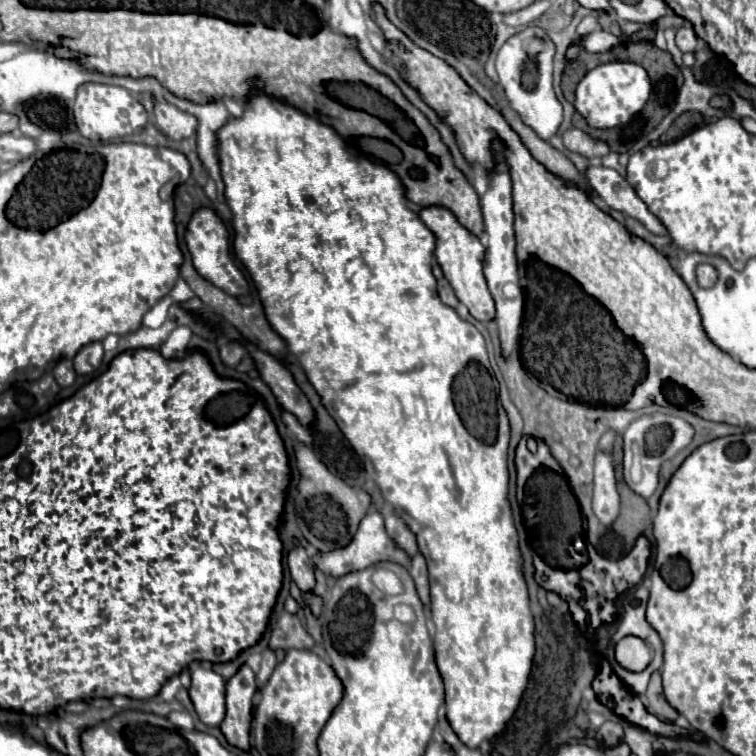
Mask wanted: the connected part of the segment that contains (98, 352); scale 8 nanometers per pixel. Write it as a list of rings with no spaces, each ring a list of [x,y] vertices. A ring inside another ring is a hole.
[[[92,342],[86,344],[74,358],[74,370],[76,374],[92,374],[94,370],[100,368],[104,358],[104,348],[102,342]]]

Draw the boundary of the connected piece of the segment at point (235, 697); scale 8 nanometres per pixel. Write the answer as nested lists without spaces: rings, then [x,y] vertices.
[[[248,664],[226,682],[226,718],[220,724],[222,734],[232,746],[250,748],[250,720],[252,720],[252,696],[256,692],[256,674]]]

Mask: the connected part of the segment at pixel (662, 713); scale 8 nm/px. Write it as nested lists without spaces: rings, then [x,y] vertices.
[[[654,672],[654,674],[652,674],[652,680],[650,680],[648,690],[646,690],[646,698],[648,698],[650,710],[652,710],[658,718],[662,718],[662,720],[666,720],[666,722],[674,722],[674,720],[678,718],[678,712],[666,702],[666,698],[664,698],[664,694],[662,694],[660,672]]]

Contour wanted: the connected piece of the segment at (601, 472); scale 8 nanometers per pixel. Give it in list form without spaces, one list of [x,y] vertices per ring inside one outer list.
[[[596,452],[594,466],[594,496],[592,496],[594,514],[600,518],[604,526],[610,526],[620,510],[620,494],[616,488],[616,472],[614,460],[608,452]]]

